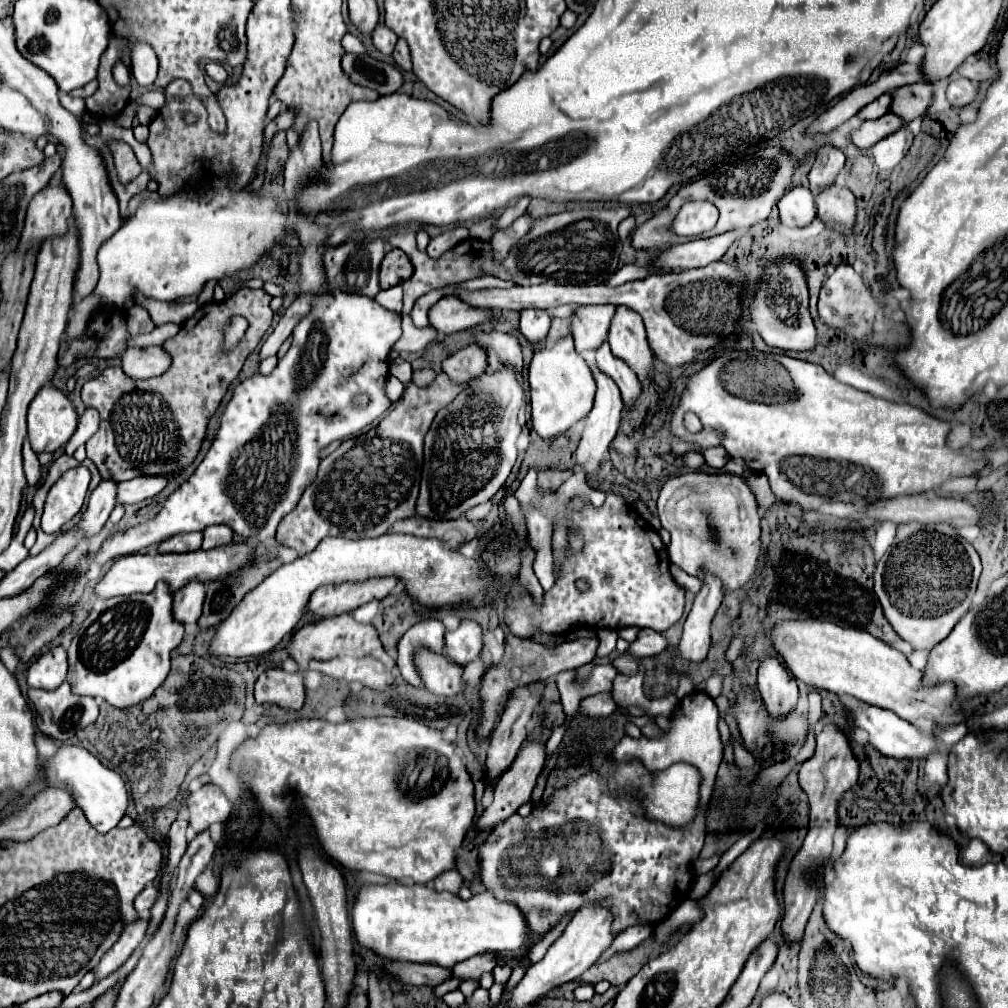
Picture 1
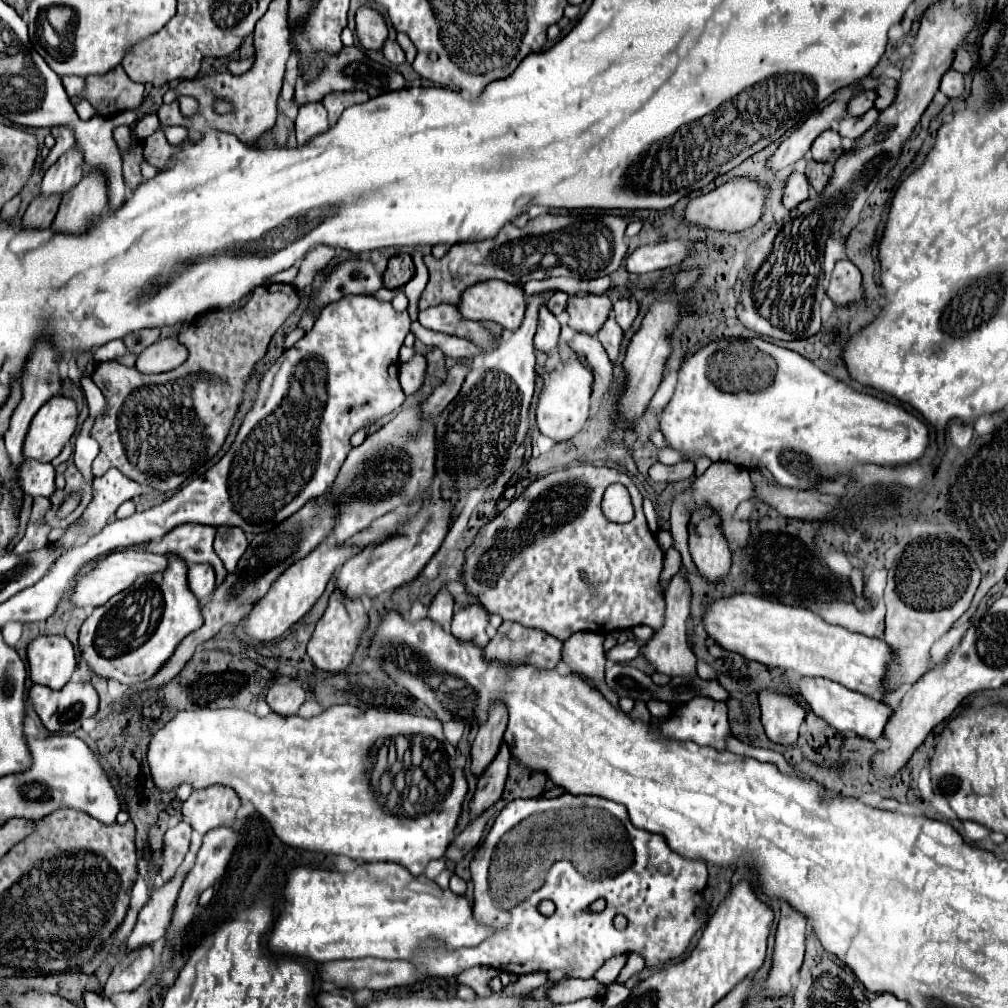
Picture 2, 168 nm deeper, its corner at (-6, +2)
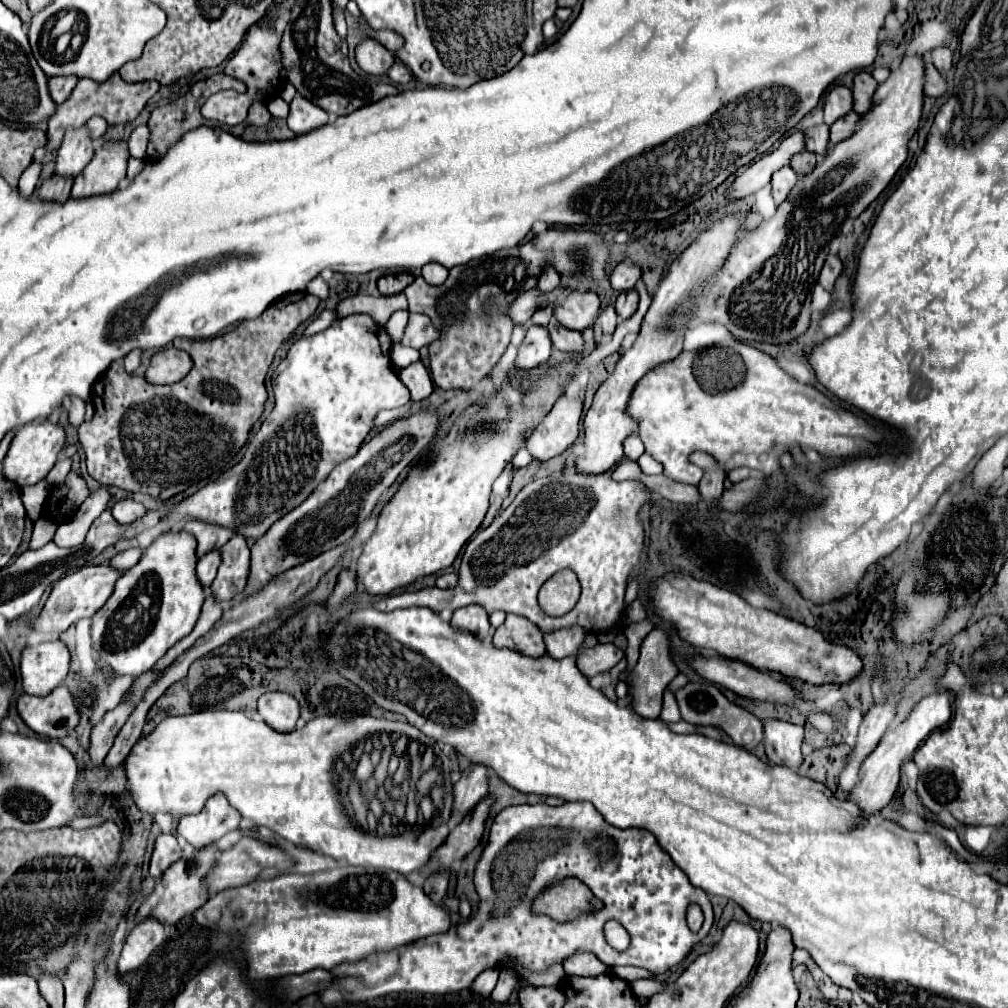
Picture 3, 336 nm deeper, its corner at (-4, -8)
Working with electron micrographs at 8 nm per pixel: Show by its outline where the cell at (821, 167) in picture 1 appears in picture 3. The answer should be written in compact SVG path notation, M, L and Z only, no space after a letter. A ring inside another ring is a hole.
M817 125L817 127L807 129L807 149L809 151L823 155L827 147L829 147L829 127L827 125Z

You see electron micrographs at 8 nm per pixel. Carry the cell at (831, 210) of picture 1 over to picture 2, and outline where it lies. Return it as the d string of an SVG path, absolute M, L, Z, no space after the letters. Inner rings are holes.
M813 159L807 161L805 175L807 175L807 179L809 179L813 189L823 191L827 181L829 181L829 177L831 177L831 173L833 173L833 165L831 163L819 163L819 161L813 161Z

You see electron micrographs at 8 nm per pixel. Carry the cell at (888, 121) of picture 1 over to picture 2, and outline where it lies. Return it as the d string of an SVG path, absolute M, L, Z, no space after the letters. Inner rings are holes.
M869 109L861 117L845 117L839 121L839 135L849 137L849 139L857 139L877 121L877 117L879 117L877 109Z

